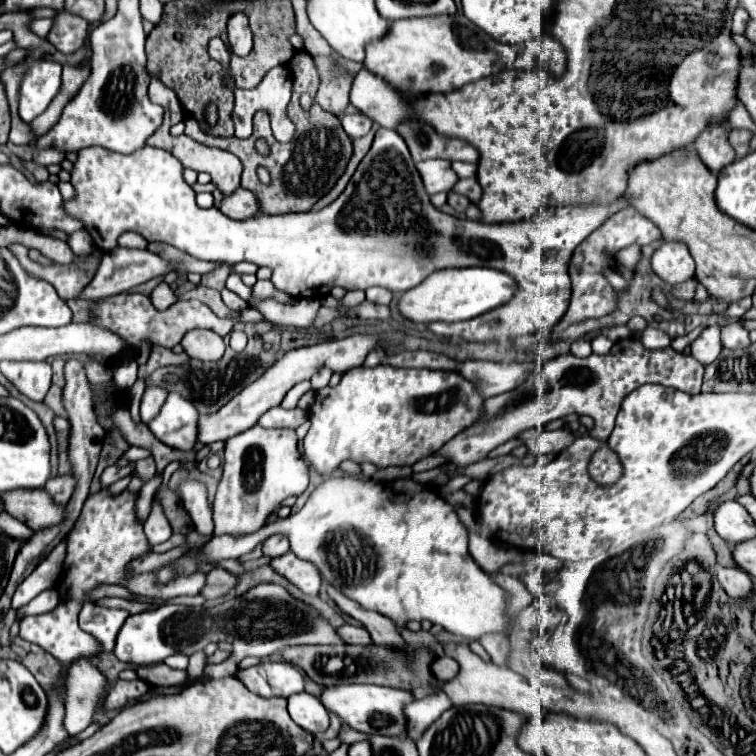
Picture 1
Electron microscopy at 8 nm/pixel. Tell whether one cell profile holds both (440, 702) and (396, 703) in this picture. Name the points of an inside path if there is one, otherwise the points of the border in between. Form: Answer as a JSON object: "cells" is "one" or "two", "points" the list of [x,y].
{"cells":"two","points":[[407,736],[408,731],[410,730],[410,726],[409,717],[406,715],[405,710],[406,707],[410,705],[410,703],[416,702],[417,698]]}

